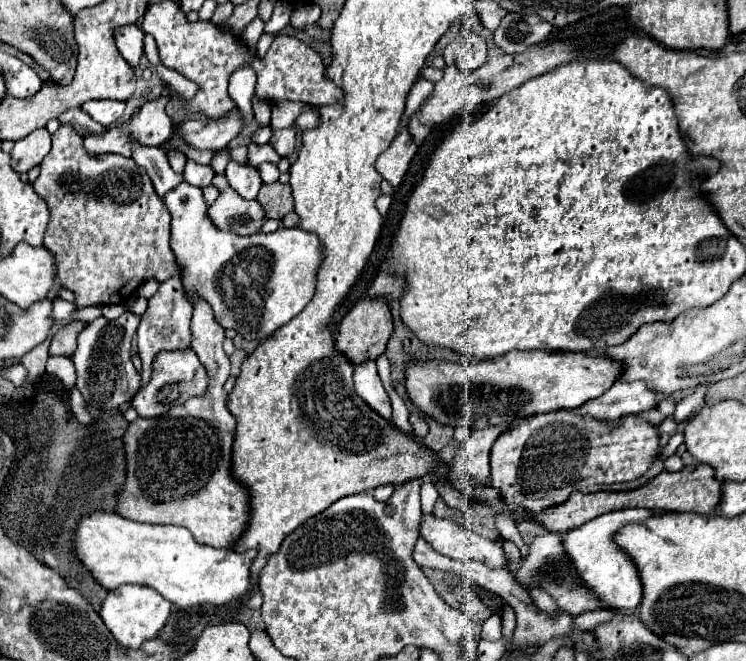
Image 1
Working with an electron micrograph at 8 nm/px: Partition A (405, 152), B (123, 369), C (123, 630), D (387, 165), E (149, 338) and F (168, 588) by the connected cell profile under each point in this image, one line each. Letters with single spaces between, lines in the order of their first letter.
A D
B
C
E
F

